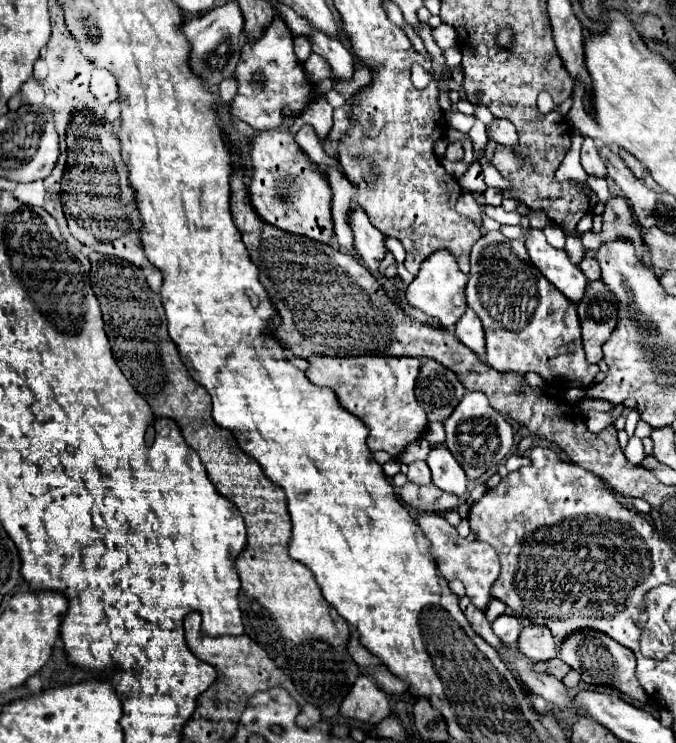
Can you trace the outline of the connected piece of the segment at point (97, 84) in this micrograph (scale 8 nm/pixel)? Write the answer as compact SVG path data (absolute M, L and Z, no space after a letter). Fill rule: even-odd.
M92 69L92 77L90 77L90 85L88 85L90 95L102 105L108 107L112 101L116 101L118 97L118 87L116 87L116 79L106 73L104 69Z

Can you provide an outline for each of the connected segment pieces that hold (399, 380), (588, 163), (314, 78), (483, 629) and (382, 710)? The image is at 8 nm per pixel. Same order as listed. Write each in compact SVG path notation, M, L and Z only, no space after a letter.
M316 357L308 359L310 369L306 377L314 385L324 385L336 391L340 405L352 415L360 417L370 429L370 451L386 451L398 457L408 443L424 437L426 415L418 405L414 387L420 373L420 359L396 359L396 357Z
M584 139L582 143L582 153L580 153L580 161L582 161L582 167L586 169L588 175L596 175L596 177L606 177L606 167L604 167L604 161L600 159L598 155L598 147L592 139Z
M314 52L304 61L304 71L312 83L332 79L332 67L328 67L327 61Z
M462 597L462 599L460 599L460 609L462 609L462 613L466 615L466 619L470 621L472 629L474 629L484 641L488 641L496 651L500 651L500 649L506 647L504 643L498 643L498 637L492 633L492 627L490 627L490 623L488 623L484 611L478 609L478 607L474 607L468 597Z
M360 675L352 691L346 695L340 713L346 719L378 725L392 713L392 707L386 693L382 693L368 675Z

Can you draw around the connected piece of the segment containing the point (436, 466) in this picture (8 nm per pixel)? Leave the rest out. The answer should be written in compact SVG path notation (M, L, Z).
M436 445L430 449L426 463L432 471L432 483L452 495L462 497L468 491L468 477L452 453L444 445Z

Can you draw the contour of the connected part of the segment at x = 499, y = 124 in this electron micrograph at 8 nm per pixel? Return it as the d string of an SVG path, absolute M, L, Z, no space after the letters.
M494 119L492 125L486 127L486 133L488 133L488 139L500 145L516 145L516 139L518 139L516 129L506 119Z

